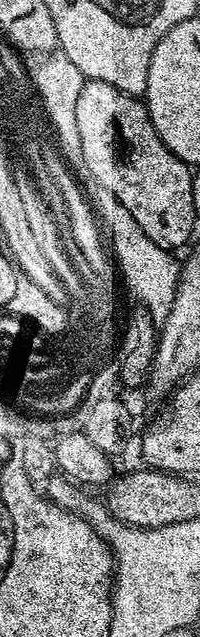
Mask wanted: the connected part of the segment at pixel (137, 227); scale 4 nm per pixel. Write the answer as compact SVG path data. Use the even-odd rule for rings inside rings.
M100 189L98 193L99 195L93 198L93 206L101 219L102 229L109 235L109 250L113 255L118 277L142 299L141 306L151 314L154 322L162 324L173 308L180 263L175 263L176 255L172 251L153 244L153 240L149 240L149 236L141 232L141 224L137 224L137 220L129 216L129 208L125 208L125 204L121 204L105 189Z

